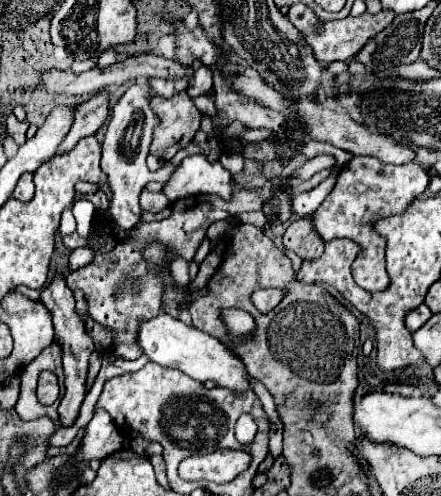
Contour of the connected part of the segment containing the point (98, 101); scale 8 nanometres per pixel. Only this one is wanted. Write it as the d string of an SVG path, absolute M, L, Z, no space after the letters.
M101 89L99 93L93 95L93 99L79 105L71 133L61 143L59 153L69 151L81 137L97 133L97 129L107 121L107 115L109 115L109 91Z

